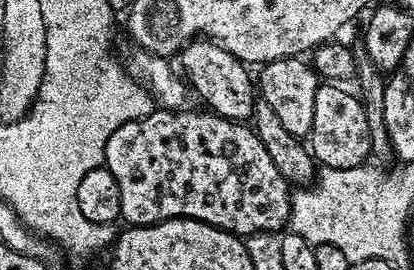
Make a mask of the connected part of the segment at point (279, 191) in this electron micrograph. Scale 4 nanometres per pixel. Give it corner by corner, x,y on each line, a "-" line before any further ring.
191,107
183,109
162,109
153,108
151,113
139,117
137,121
122,123
110,135
110,139
104,148
104,165
114,175
114,183
118,183
118,195
120,196
120,217
128,220
129,226
134,225
155,225
158,221
169,221
172,217
188,217
191,221
204,221
215,229
225,229
227,233
235,233
243,239
251,233
275,233
285,228
292,212
292,193
289,182
284,180
278,167
274,167
274,159
270,159
266,147
262,147
262,139
258,139
255,128
238,121
229,121
226,117
219,117
211,111
195,113

